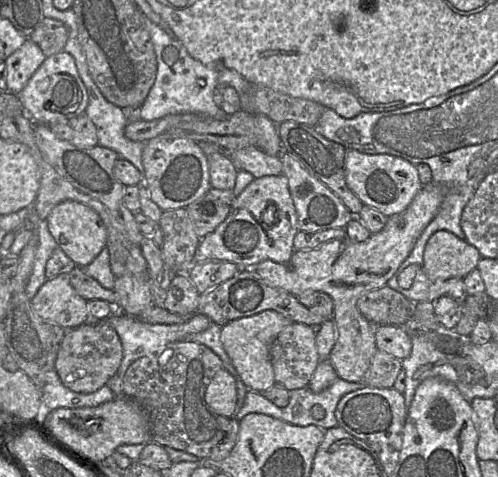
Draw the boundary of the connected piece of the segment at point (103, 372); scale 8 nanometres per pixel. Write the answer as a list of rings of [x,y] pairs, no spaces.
[[[108,320],[88,321],[66,330],[55,361],[55,371],[65,387],[77,393],[89,394],[107,384],[117,372],[122,358],[121,340]]]

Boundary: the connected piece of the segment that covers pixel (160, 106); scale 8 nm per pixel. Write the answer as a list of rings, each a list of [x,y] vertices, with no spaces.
[[[147,17],[145,23],[149,31],[154,48],[157,70],[156,77],[146,99],[139,107],[141,119],[152,121],[163,118],[169,114],[197,113],[215,120],[221,120],[228,116],[213,101],[213,90],[218,86],[218,69],[222,67],[207,67],[198,60],[192,58],[185,47],[175,37],[171,37],[164,30],[150,21]]]

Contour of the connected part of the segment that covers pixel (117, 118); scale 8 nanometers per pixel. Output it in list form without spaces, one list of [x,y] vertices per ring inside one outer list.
[[[87,77],[87,80],[82,81],[88,92],[88,104],[84,114],[96,127],[98,145],[114,150],[120,157],[131,162],[139,170],[141,182],[144,183],[142,152],[145,143],[125,136],[125,127],[130,122],[123,109],[107,101],[92,78]]]

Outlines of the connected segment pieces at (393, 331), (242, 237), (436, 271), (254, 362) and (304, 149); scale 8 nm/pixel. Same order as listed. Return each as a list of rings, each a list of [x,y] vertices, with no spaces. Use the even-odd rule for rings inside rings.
[[[394,325],[376,326],[374,335],[378,350],[399,360],[410,355],[412,349],[411,336],[406,328]]]
[[[285,175],[263,176],[255,178],[230,205],[228,216],[216,229],[201,239],[195,252],[192,266],[203,261],[224,261],[234,263],[241,268],[253,268],[265,260],[276,263],[285,263],[294,253],[294,238],[299,231],[298,217],[290,194],[288,179]],[[264,212],[270,215],[273,212],[275,222],[266,224],[262,221]]]
[[[437,231],[424,250],[424,272],[432,281],[464,279],[474,270],[481,255],[478,250],[449,231]]]
[[[274,310],[243,317],[227,323],[221,330],[221,342],[239,378],[254,392],[264,392],[275,385],[270,347],[279,332],[291,321]]]
[[[284,121],[277,125],[277,128],[283,144],[283,153],[288,153],[295,158],[312,176],[329,187],[354,217],[358,216],[364,204],[346,184],[345,155],[347,149],[339,143],[328,140],[319,134],[315,128],[305,124]]]

